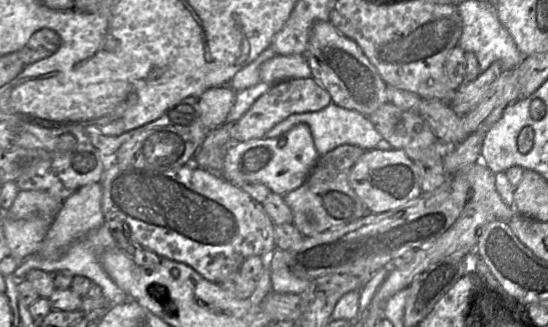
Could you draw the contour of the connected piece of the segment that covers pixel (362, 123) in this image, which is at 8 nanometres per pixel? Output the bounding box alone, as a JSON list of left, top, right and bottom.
[263,102,393,157]

